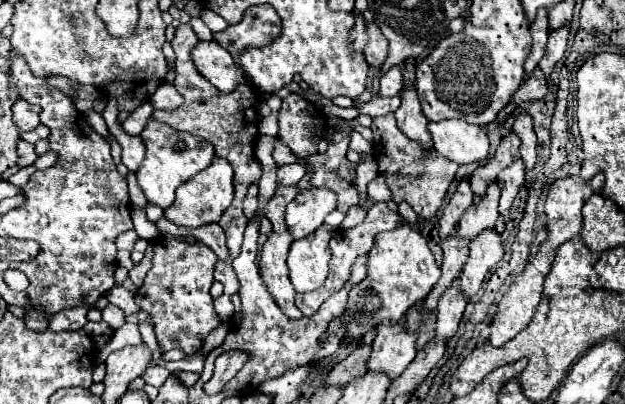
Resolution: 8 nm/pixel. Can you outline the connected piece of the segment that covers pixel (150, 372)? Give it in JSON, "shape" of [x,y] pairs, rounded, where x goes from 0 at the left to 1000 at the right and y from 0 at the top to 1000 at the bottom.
{"shape":[[[242,908],[242,913],[235,913],[232,923],[229,923],[229,943],[235,948],[235,953],[245,953],[245,958],[258,958],[261,953],[261,943],[267,938],[267,928],[270,928],[270,918],[267,913],[261,913],[261,908]]]}

